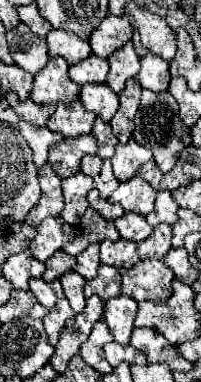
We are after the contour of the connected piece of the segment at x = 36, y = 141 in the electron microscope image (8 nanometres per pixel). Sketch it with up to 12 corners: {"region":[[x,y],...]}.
{"region":[[28,121],[18,123],[18,131],[34,151],[36,167],[48,159],[48,149],[62,141],[48,127]]}

